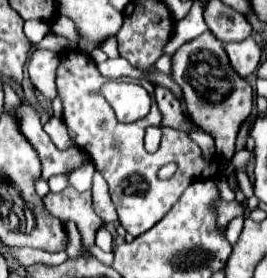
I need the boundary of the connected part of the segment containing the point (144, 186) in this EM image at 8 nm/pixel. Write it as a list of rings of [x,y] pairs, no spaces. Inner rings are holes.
[[[68,49],[60,55],[60,65],[56,71],[56,85],[58,85],[58,97],[64,105],[64,121],[70,129],[76,131],[76,143],[84,151],[92,155],[92,161],[96,169],[102,173],[110,187],[110,199],[120,215],[122,227],[138,237],[150,227],[162,219],[168,209],[180,199],[184,189],[190,185],[192,179],[206,179],[218,173],[218,161],[204,163],[200,159],[200,147],[186,135],[176,129],[162,125],[162,115],[154,99],[154,85],[150,83],[150,95],[152,95],[152,109],[148,117],[134,121],[134,123],[122,123],[116,119],[114,109],[100,93],[100,85],[106,79],[100,75],[96,61],[78,49]],[[148,127],[160,127],[162,129],[162,143],[156,153],[148,153],[144,149],[144,135]],[[174,161],[178,165],[174,177],[168,181],[160,181],[156,177],[156,171],[168,163]]]

